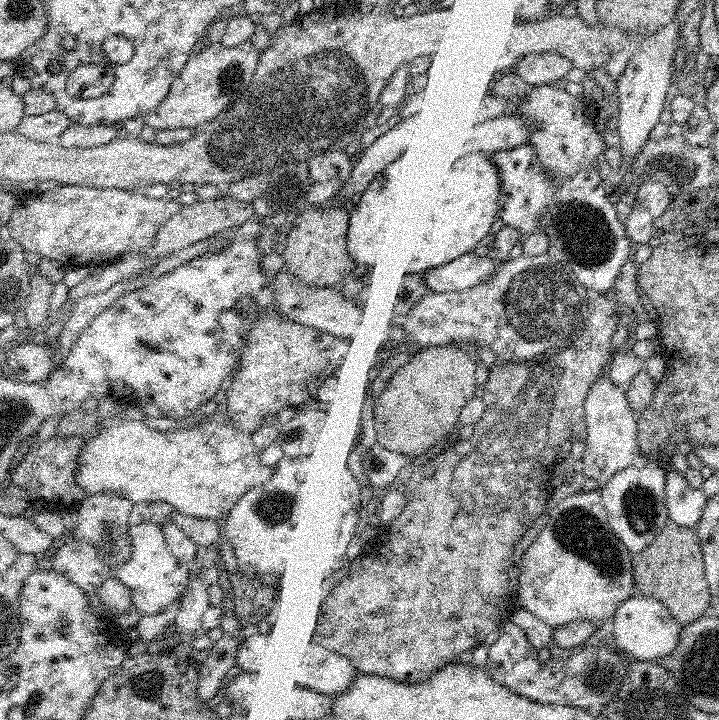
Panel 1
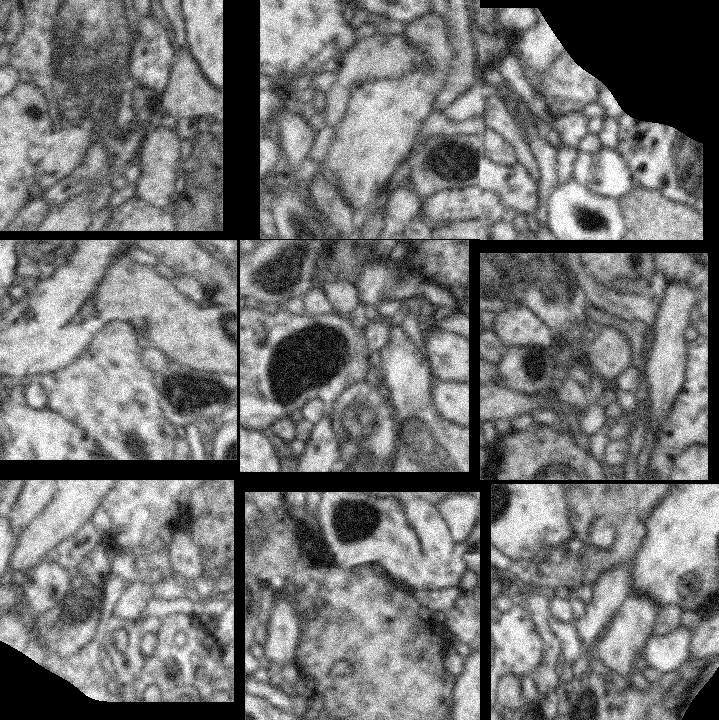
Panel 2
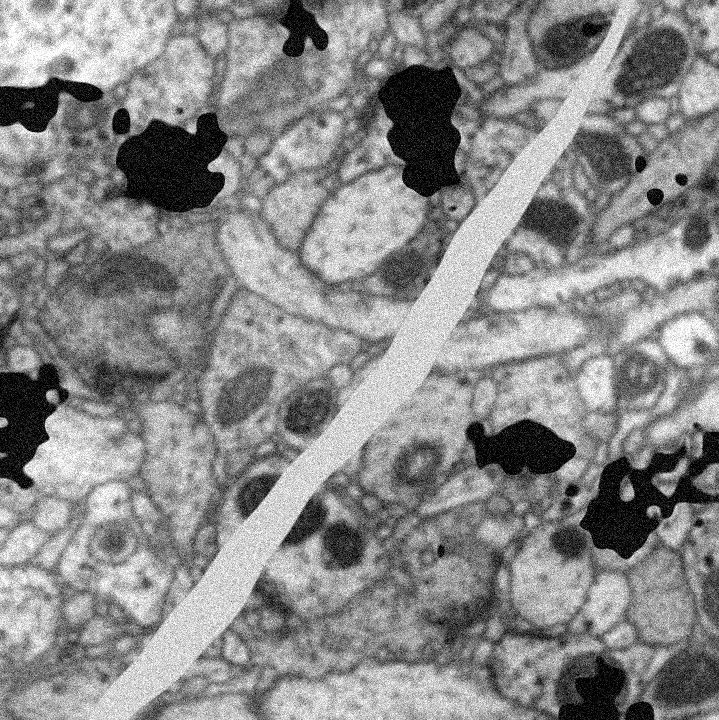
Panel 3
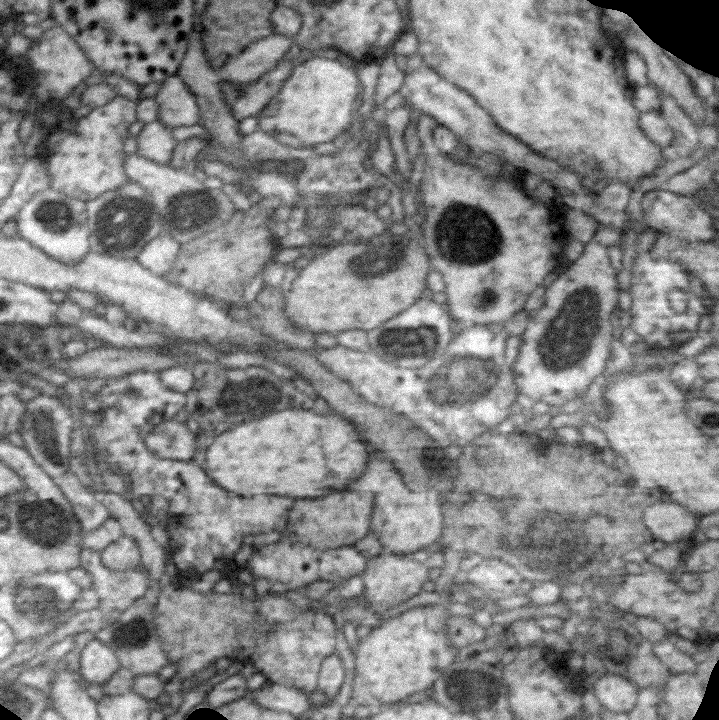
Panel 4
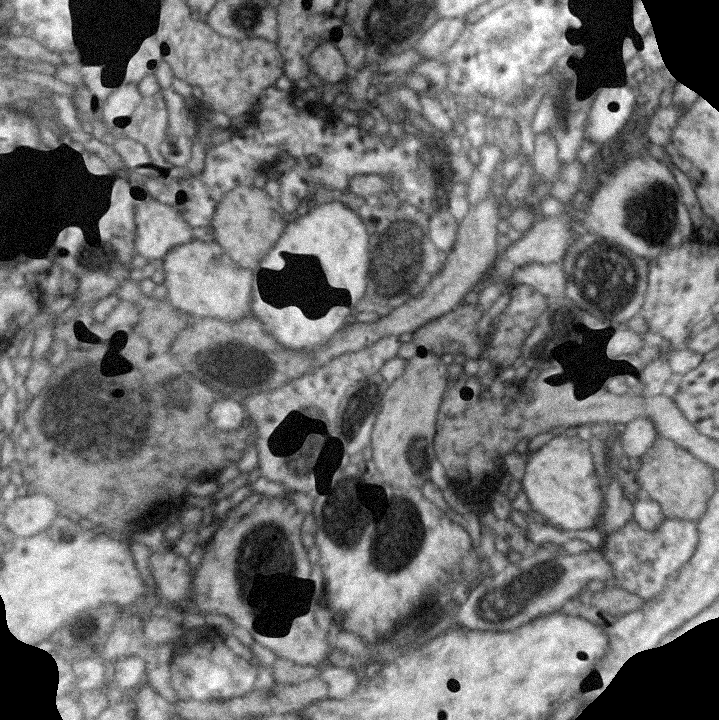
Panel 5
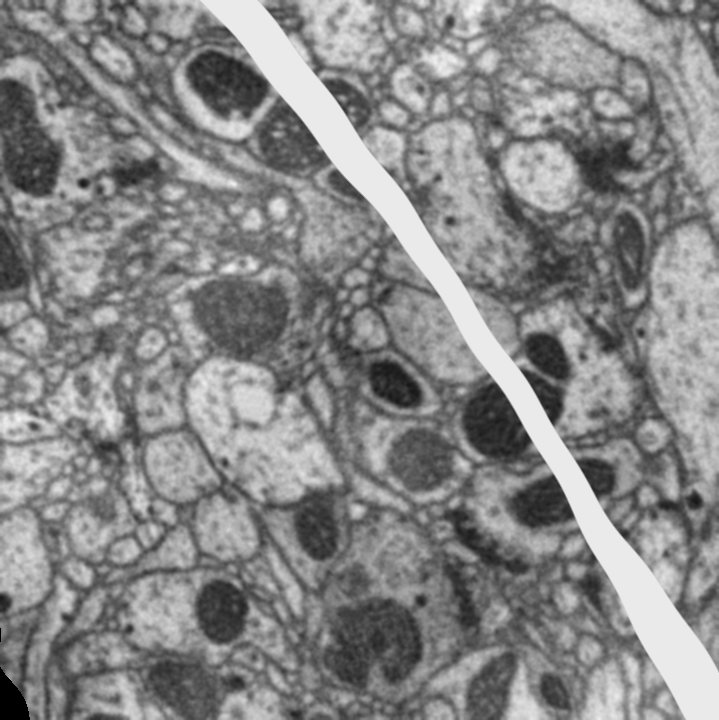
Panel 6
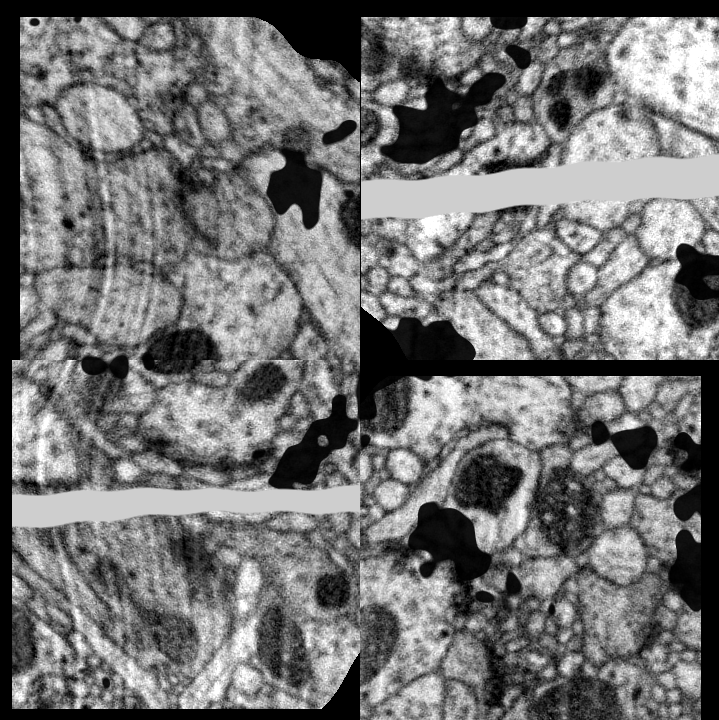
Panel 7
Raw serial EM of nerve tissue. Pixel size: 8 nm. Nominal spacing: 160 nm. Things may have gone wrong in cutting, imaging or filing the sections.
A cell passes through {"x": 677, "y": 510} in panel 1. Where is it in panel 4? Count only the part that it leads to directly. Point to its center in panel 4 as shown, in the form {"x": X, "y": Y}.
{"x": 177, "y": 106}

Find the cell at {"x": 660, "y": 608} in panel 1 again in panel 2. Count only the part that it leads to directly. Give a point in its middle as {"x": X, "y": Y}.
{"x": 461, "y": 509}

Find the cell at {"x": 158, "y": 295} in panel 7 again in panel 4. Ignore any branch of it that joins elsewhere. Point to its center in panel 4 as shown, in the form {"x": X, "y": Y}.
{"x": 360, "y": 284}

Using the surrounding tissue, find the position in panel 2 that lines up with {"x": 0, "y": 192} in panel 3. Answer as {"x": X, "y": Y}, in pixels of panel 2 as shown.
{"x": 84, "y": 559}

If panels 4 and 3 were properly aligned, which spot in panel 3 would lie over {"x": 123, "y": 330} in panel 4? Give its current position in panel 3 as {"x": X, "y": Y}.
{"x": 581, "y": 283}

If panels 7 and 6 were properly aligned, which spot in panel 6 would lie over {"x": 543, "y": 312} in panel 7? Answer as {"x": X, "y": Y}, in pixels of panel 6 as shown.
{"x": 85, "y": 563}

